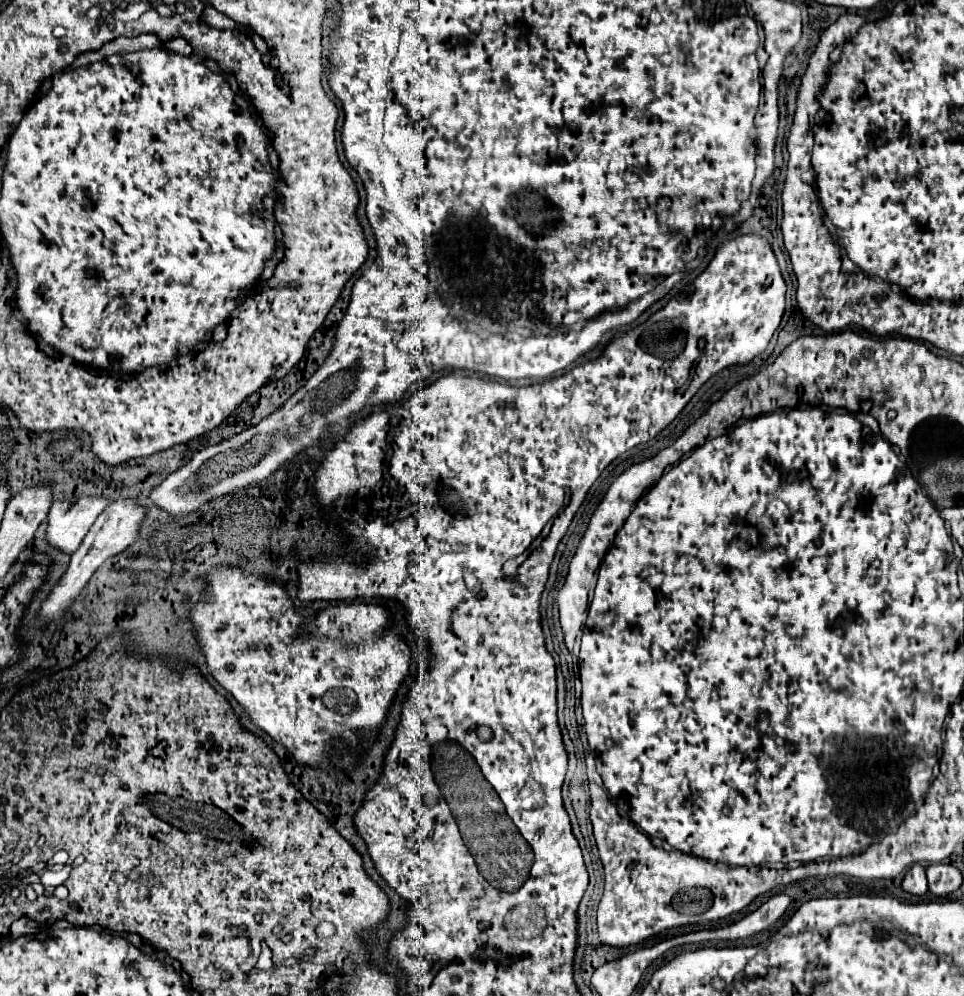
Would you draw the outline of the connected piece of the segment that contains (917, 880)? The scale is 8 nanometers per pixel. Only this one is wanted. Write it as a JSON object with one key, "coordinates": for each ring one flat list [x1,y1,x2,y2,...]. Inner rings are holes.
{"coordinates":[[912,865,902,881,902,889,912,895,924,895,926,889,926,871,922,865]]}

